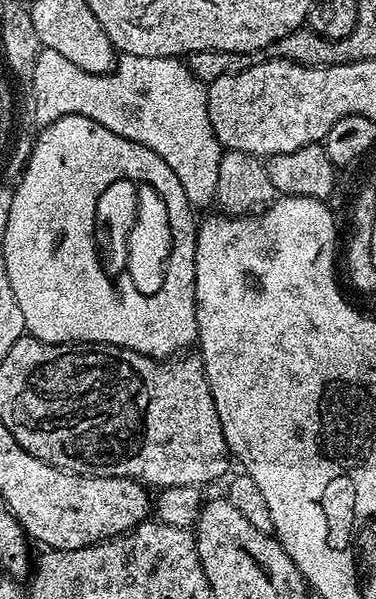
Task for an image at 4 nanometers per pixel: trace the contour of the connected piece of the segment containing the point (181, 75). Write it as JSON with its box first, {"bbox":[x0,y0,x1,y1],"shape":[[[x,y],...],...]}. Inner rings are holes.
{"bbox":[32,49,222,208],"shape":[[[41,49],[38,64],[34,64],[32,86],[35,97],[33,116],[41,127],[71,114],[98,120],[98,124],[110,128],[110,132],[118,132],[118,136],[126,136],[126,140],[134,140],[150,148],[150,152],[158,152],[158,156],[170,164],[174,176],[178,176],[182,183],[182,188],[186,188],[186,200],[190,200],[192,207],[201,208],[200,206],[216,202],[222,147],[214,136],[214,128],[210,128],[208,87],[193,76],[187,61],[180,58],[120,54],[116,65],[107,74],[91,74],[70,64],[66,56],[53,50]]]}

